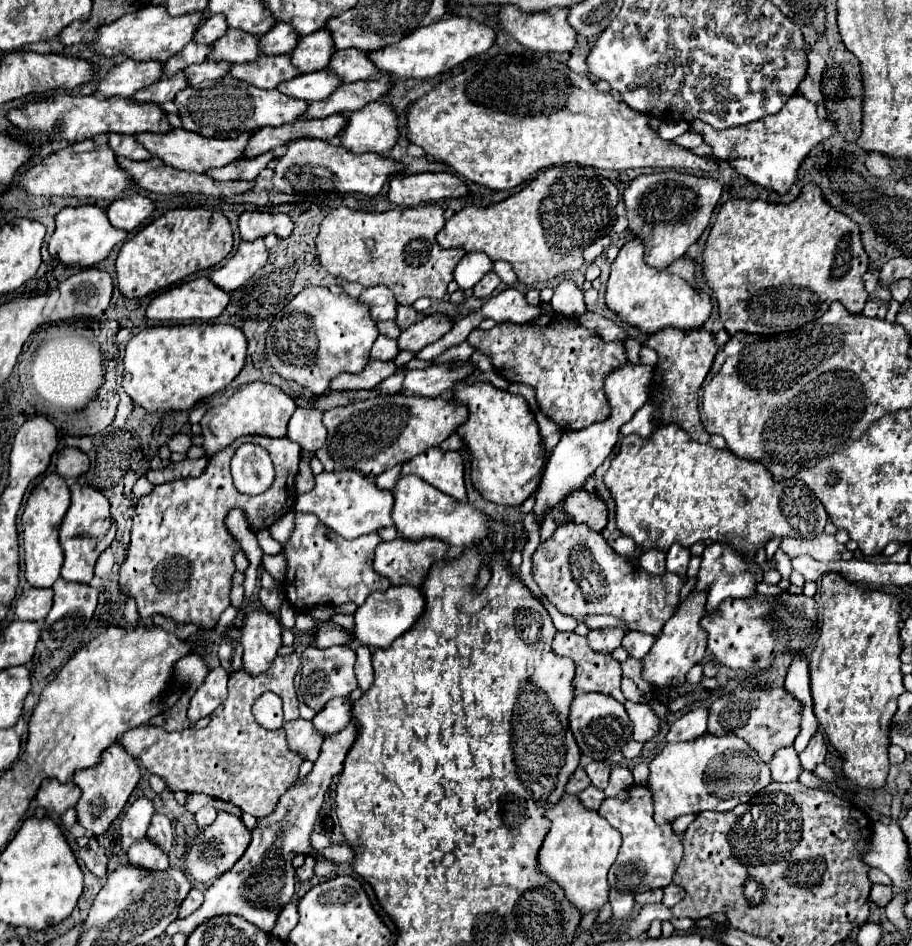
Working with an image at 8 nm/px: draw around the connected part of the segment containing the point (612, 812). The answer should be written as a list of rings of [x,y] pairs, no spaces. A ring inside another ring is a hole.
[[[644,785],[628,789],[626,797],[608,797],[602,801],[598,813],[622,835],[622,847],[616,863],[610,867],[610,905],[614,919],[626,919],[634,907],[634,895],[648,889],[666,887],[672,883],[674,871],[682,861],[682,837],[674,835],[672,827],[660,827],[652,815],[652,793]]]

